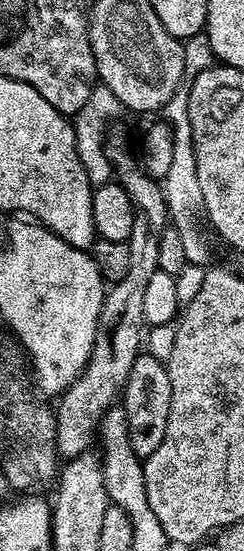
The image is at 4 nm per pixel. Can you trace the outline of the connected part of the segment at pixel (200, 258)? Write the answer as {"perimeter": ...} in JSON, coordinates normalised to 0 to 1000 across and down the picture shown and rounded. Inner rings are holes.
{"perimeter":[[[832,64],[766,71],[750,78],[754,131],[742,132],[738,152],[721,167],[693,178],[693,189],[668,194],[668,212],[693,221],[709,240],[709,272],[701,309],[689,319],[664,325],[668,352],[680,363],[680,381],[693,405],[709,417],[734,423],[750,439],[750,456],[766,481],[848,485],[869,465],[865,426],[836,417],[840,381],[832,356],[824,354],[820,330],[807,325],[799,269],[787,261],[787,229],[770,218],[770,180],[783,172],[787,154],[803,138],[881,114],[865,83]],[[836,410],[836,414],[832,414]]]}

